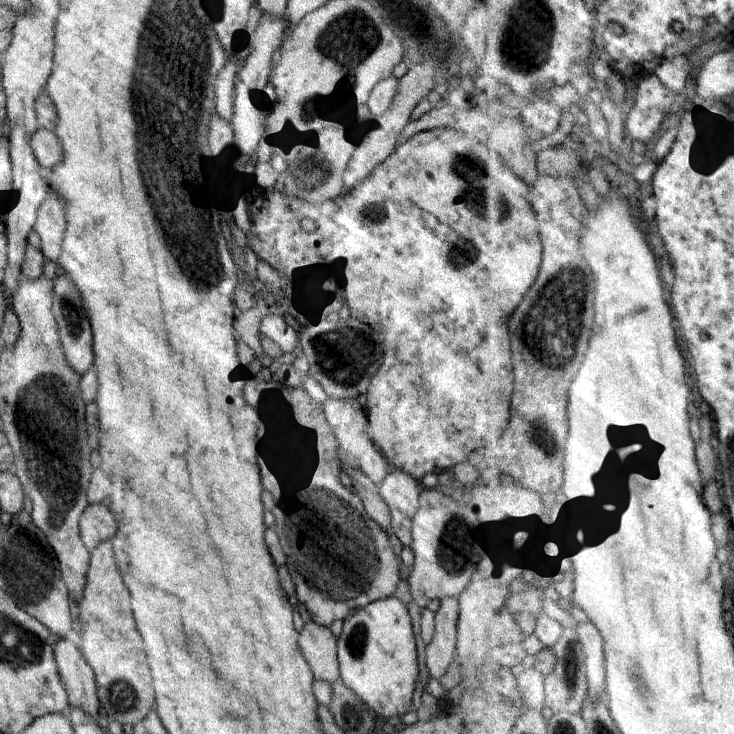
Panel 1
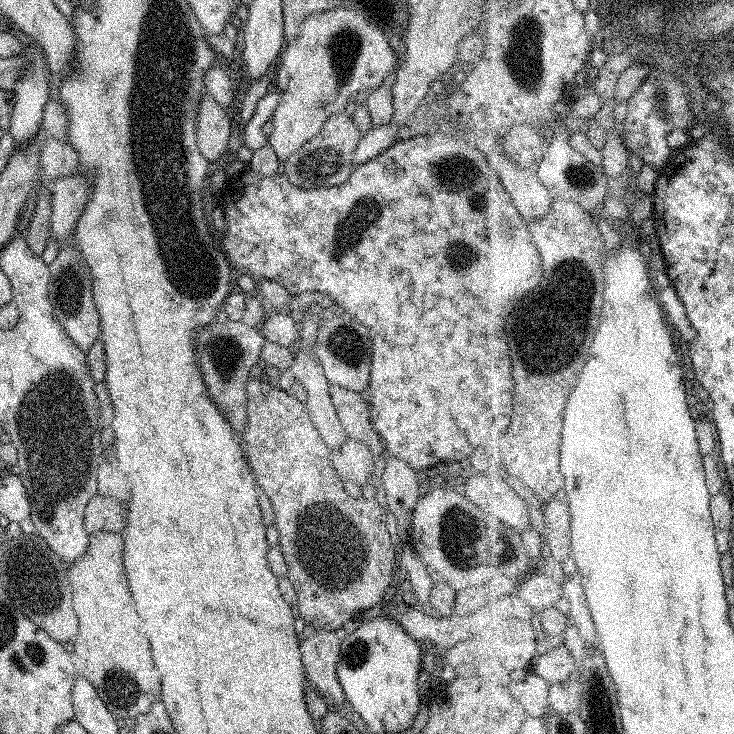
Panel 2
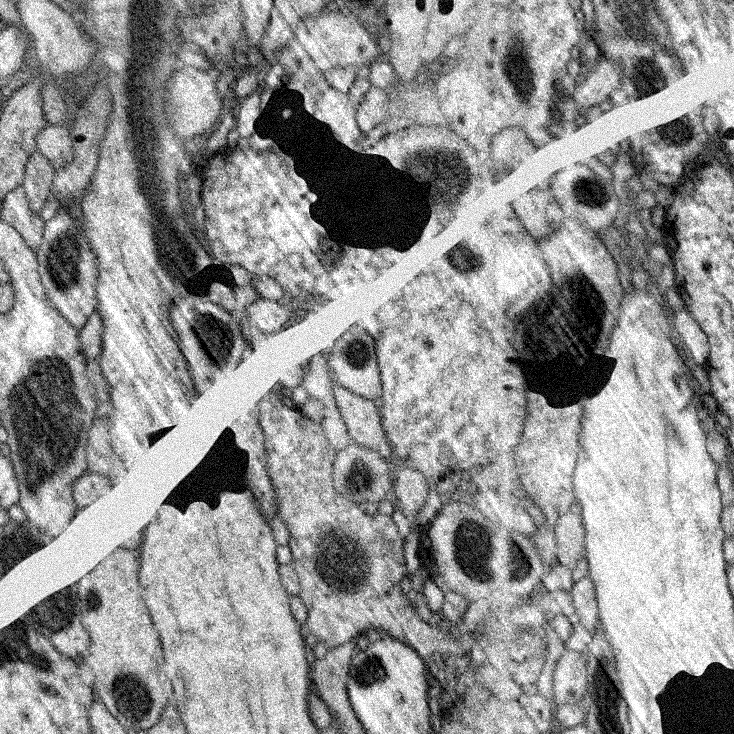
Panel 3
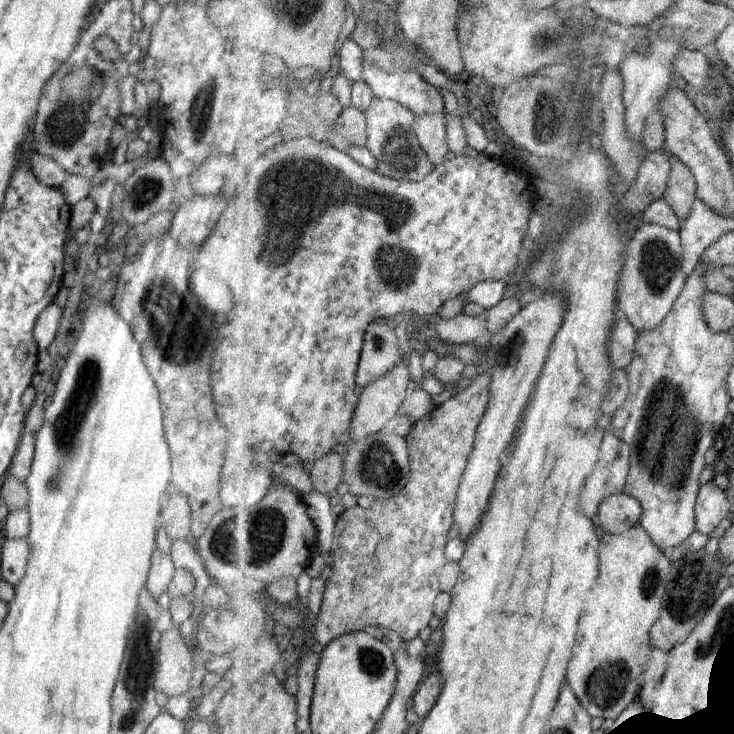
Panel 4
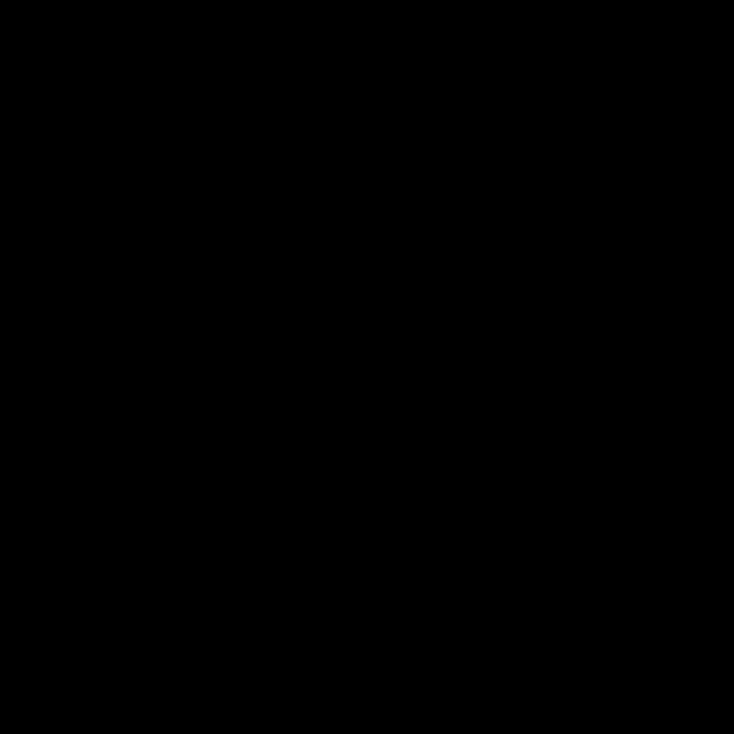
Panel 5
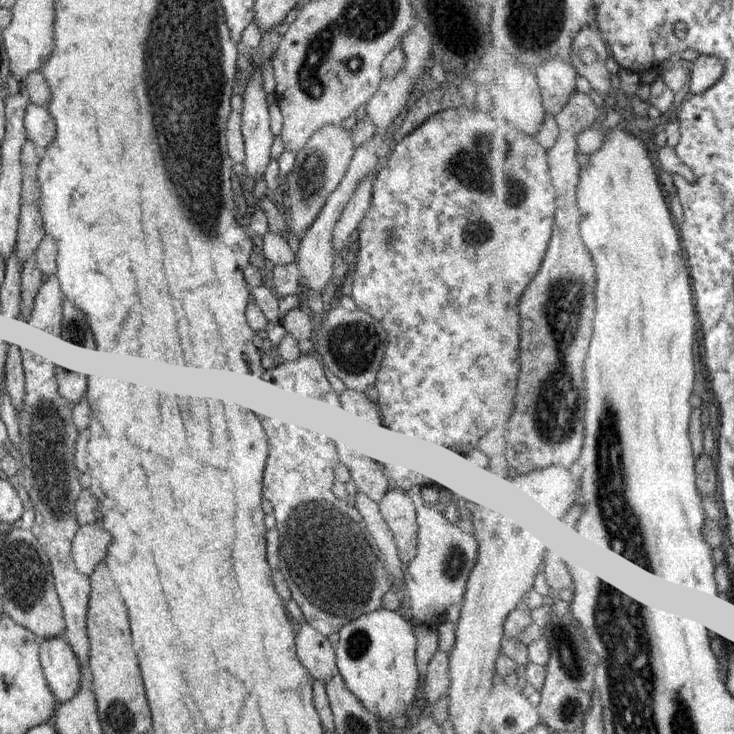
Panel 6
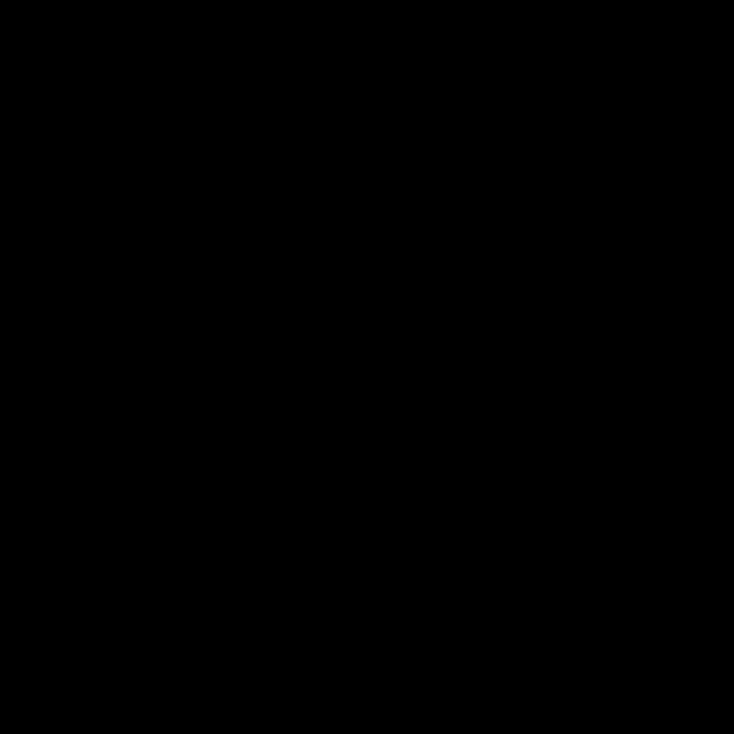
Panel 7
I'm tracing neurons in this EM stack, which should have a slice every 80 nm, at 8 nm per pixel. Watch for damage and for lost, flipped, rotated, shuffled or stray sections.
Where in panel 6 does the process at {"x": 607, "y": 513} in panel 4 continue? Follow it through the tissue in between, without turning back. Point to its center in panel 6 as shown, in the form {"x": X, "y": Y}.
{"x": 90, "y": 545}

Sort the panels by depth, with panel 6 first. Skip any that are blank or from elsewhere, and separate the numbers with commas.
6, 1, 2, 3, 4

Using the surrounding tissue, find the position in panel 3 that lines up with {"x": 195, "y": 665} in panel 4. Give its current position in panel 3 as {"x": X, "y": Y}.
{"x": 548, "y": 678}

